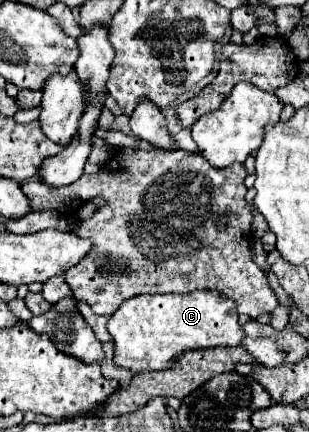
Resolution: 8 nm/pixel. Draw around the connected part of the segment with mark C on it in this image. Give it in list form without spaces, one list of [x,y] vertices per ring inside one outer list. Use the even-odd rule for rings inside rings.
[[[214,289],[192,293],[138,295],[124,301],[108,319],[108,333],[114,341],[114,361],[132,373],[170,367],[170,361],[186,349],[238,345],[244,329],[238,323],[234,299]]]

